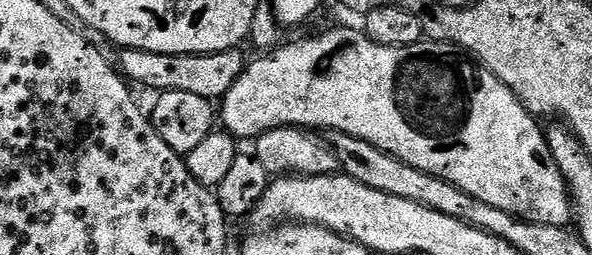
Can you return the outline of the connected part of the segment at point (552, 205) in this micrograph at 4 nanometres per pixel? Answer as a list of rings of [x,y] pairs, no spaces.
[[[336,27],[333,31],[328,31],[325,35],[316,35],[313,39],[300,39],[297,43],[285,42],[277,45],[264,55],[261,59],[256,59],[247,64],[244,72],[230,85],[230,89],[225,93],[223,99],[218,103],[218,119],[223,130],[227,131],[233,139],[243,141],[255,141],[266,131],[277,131],[279,127],[298,127],[301,129],[316,129],[312,127],[324,127],[325,132],[341,131],[350,137],[358,137],[362,141],[370,141],[378,149],[398,157],[406,165],[414,169],[422,169],[422,173],[430,173],[434,177],[442,177],[442,181],[450,181],[458,189],[462,189],[470,197],[478,201],[486,201],[486,205],[494,205],[494,209],[502,209],[506,213],[515,215],[517,219],[525,219],[528,223],[545,223],[546,225],[565,226],[573,218],[572,201],[568,193],[568,187],[564,184],[562,173],[550,157],[550,149],[545,132],[540,131],[537,116],[531,115],[524,108],[522,101],[514,97],[514,93],[505,83],[498,81],[494,73],[490,73],[479,63],[473,61],[459,47],[454,47],[450,43],[434,43],[431,41],[421,41],[409,47],[380,47],[374,41],[370,41],[363,30],[352,27]]]

